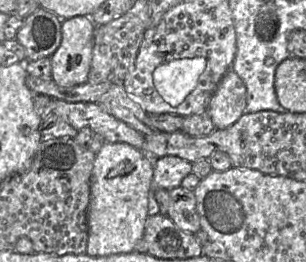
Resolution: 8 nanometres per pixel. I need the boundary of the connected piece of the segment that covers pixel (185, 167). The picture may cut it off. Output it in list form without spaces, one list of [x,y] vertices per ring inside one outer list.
[[[163,156],[154,160],[154,174],[148,194],[148,215],[159,213],[159,205],[155,198],[157,189],[170,191],[181,186],[182,180],[192,172],[192,164],[177,156]]]

